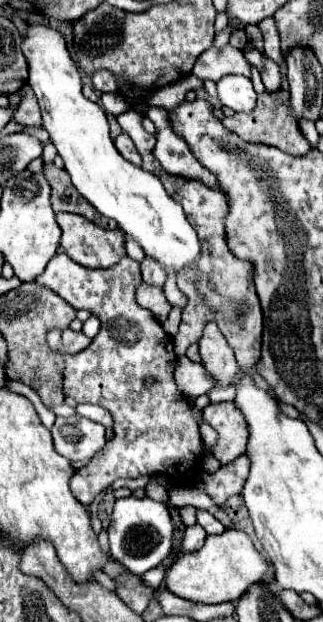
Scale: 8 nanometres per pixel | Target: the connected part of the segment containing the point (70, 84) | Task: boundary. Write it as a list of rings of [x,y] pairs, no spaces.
[[[27,25],[25,37],[21,39],[21,51],[23,51],[23,55],[27,59],[27,65],[29,65],[29,85],[33,87],[33,91],[39,99],[43,127],[49,131],[51,141],[55,143],[59,155],[63,157],[65,169],[69,171],[75,189],[101,215],[115,219],[119,229],[133,235],[141,243],[145,253],[151,255],[153,259],[157,259],[165,269],[173,267],[179,273],[183,267],[195,263],[195,259],[199,257],[201,247],[199,247],[199,239],[195,235],[195,229],[189,225],[189,221],[183,213],[183,207],[167,195],[163,183],[153,173],[147,173],[141,167],[135,167],[133,163],[123,159],[121,153],[115,149],[115,145],[109,137],[109,123],[107,123],[105,109],[101,105],[89,101],[81,93],[81,73],[79,73],[79,67],[75,65],[75,61],[71,59],[69,51],[67,51],[65,37],[49,25]]]

